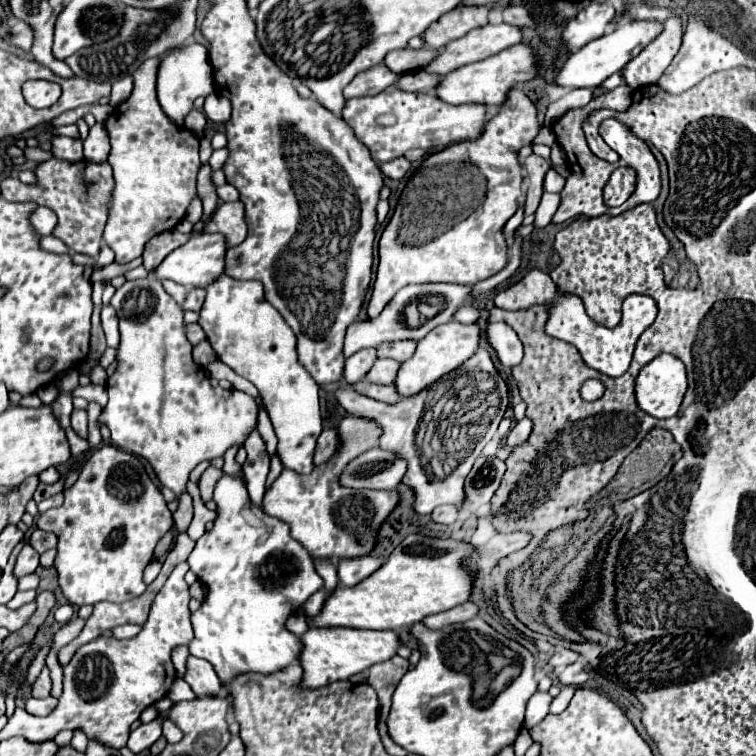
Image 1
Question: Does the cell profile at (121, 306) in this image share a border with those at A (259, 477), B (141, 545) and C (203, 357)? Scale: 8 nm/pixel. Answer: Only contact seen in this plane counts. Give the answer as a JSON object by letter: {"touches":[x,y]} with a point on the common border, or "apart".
{"A":{"touches":[248,436]},"B":{"touches":[126,450]},"C":{"touches":[194,360]}}

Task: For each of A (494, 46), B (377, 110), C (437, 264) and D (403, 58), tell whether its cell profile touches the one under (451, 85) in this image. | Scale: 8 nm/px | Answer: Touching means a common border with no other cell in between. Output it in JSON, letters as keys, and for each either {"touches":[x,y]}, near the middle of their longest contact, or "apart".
{"A":{"touches":[480,60]},"B":{"touches":[458,104]},"C":{"touches":[507,93]},"D":"apart"}

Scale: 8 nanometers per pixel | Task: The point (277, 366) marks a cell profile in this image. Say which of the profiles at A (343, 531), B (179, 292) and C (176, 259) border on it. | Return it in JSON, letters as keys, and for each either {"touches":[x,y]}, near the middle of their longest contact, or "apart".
{"A":{"touches":[298,472]},"B":"apart","C":{"touches":[214,280]}}

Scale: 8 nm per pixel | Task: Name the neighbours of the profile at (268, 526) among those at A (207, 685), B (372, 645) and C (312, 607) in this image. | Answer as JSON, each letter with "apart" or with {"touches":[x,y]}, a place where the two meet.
{"A":{"touches":[209,662]},"B":{"touches":[300,650]},"C":{"touches":[309,596]}}

